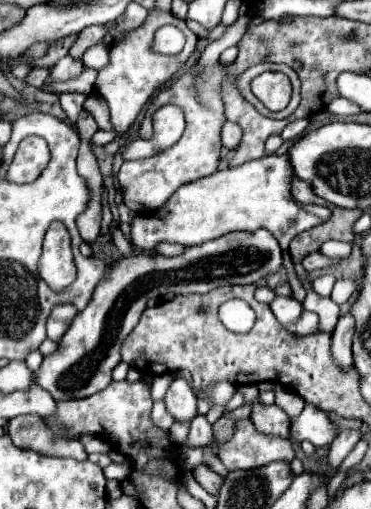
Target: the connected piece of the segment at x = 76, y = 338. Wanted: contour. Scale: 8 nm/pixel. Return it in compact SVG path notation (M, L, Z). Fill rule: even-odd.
M268 230L224 234L216 240L204 242L202 246L186 248L186 252L178 258L148 256L148 254L138 254L134 258L116 258L112 262L108 280L104 280L96 288L88 308L78 312L78 316L72 320L70 328L60 338L56 352L44 356L44 360L40 364L40 370L36 372L36 382L44 390L48 390L54 400L84 398L84 396L90 396L98 390L104 390L104 386L108 386L108 382L112 382L112 370L122 360L120 358L122 340L134 330L134 326L138 324L138 320L140 320L140 316L142 316L142 312L144 312L150 298L164 296L168 292L174 292L174 294L190 294L190 292L204 294L212 288L226 286L226 284L254 284L256 280L266 278L268 274L280 270L280 266L282 266L282 248L276 242L276 238L272 234L268 234Z

